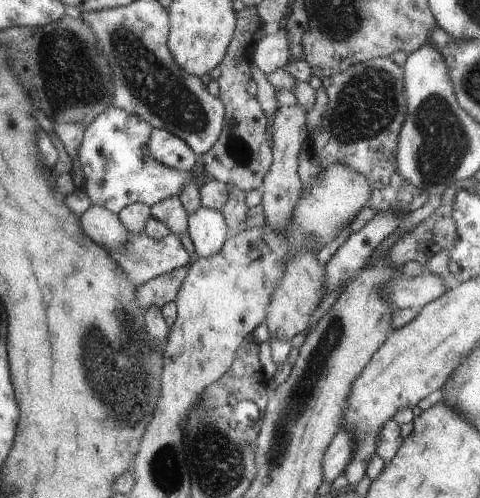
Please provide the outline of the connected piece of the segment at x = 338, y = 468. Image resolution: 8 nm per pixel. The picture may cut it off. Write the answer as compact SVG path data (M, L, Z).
M345 427L339 428L321 459L322 481L332 482L339 474L343 473L343 469L350 462L353 449L354 436L350 436Z

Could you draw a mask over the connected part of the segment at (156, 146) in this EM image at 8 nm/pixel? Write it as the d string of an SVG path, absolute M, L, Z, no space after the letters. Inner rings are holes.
M151 129L148 149L151 156L162 165L183 172L195 168L195 153L181 138L165 129Z

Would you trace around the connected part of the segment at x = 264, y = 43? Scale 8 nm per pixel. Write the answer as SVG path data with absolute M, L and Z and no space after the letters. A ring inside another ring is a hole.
M282 25L273 34L265 34L257 41L250 60L267 75L290 60L288 44L288 32Z

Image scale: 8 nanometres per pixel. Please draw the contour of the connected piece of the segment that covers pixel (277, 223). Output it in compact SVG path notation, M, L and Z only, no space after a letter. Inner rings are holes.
M298 103L279 106L272 116L272 163L262 178L263 187L260 205L264 210L264 219L267 225L274 229L284 229L290 221L291 211L300 197L301 182L297 177L297 156L302 149L303 141L308 136L305 129L305 110Z

